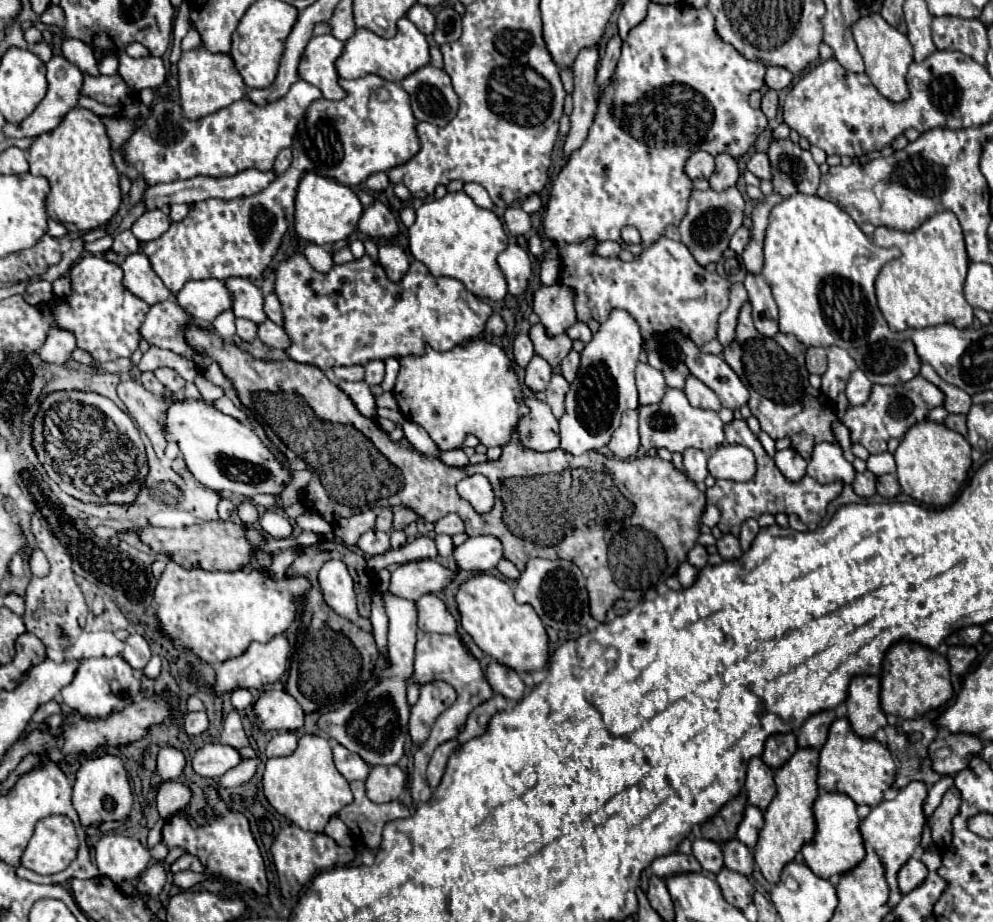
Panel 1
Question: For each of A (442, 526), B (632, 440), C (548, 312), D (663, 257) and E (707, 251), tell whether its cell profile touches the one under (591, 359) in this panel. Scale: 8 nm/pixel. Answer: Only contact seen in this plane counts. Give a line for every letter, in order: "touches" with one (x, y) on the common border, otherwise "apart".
A: apart
B: touches (619, 423)
C: apart
D: touches (630, 315)
E: apart

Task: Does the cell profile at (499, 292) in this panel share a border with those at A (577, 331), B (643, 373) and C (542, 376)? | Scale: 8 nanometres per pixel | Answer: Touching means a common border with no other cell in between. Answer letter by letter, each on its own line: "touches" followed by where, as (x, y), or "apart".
A: apart
B: apart
C: apart

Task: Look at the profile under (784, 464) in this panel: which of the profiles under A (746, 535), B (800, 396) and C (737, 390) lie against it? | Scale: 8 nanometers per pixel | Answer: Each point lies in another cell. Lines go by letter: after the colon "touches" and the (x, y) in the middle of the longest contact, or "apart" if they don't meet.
A: apart
B: touches (799, 453)
C: apart

